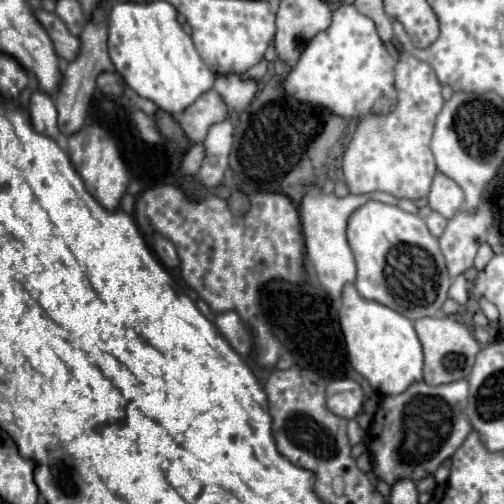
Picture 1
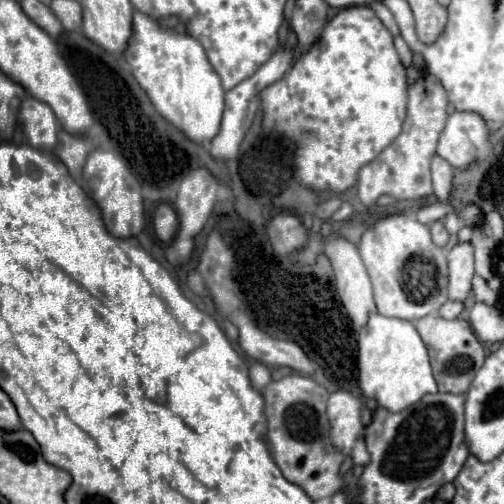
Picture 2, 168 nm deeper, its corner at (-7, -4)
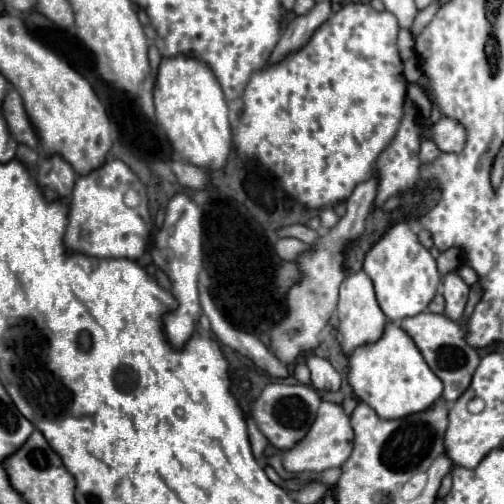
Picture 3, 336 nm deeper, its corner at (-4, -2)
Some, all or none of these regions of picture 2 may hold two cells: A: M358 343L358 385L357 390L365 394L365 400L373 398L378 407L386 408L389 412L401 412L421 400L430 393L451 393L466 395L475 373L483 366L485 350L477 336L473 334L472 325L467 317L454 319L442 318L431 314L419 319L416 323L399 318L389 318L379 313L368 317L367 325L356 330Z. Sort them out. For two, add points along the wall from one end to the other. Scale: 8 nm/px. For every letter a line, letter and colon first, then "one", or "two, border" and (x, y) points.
A: two, border (415, 323), (414, 328), (426, 348), (432, 376), (438, 392)

